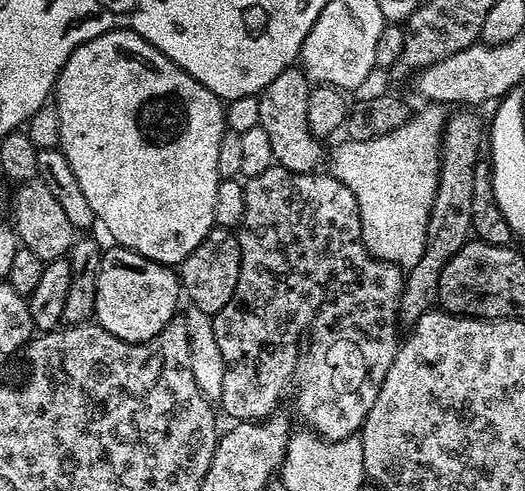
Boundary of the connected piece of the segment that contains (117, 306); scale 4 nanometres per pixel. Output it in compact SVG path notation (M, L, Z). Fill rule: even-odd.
M111 246L103 252L97 278L94 319L109 334L130 344L153 338L170 320L176 319L175 307L181 300L178 275L168 265L158 264L128 248Z

